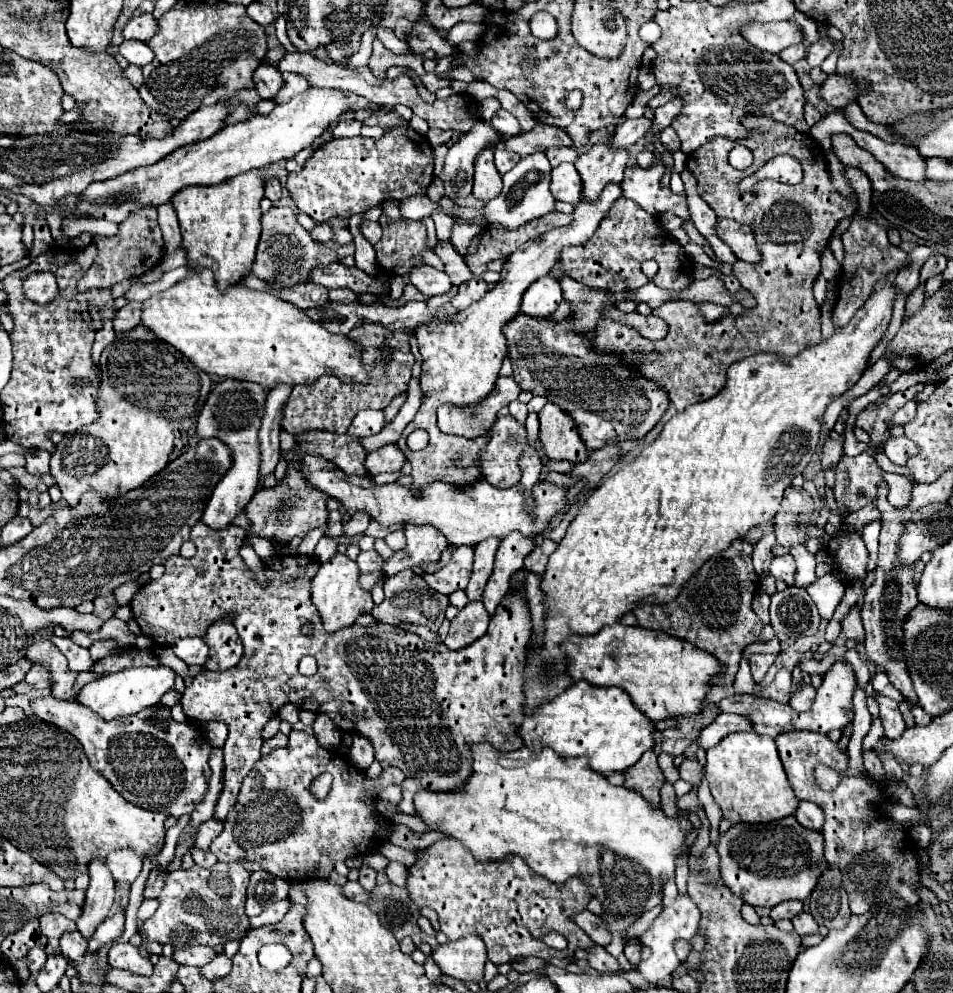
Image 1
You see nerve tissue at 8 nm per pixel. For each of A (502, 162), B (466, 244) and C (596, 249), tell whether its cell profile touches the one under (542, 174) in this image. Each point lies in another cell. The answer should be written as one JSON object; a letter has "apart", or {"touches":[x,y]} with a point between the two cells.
{"A":{"touches":[513,166]},"B":{"touches":[465,218]},"C":"apart"}

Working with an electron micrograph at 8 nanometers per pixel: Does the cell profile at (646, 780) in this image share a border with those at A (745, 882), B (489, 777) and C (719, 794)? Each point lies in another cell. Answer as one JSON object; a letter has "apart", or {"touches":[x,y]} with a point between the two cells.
{"A":"apart","B":{"touches":[641,796]},"C":"apart"}

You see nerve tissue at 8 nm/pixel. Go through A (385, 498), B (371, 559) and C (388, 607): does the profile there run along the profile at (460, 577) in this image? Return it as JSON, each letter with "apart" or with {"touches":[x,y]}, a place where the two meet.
{"A":{"touches":[462,544]},"B":"apart","C":{"touches":[430,588]}}

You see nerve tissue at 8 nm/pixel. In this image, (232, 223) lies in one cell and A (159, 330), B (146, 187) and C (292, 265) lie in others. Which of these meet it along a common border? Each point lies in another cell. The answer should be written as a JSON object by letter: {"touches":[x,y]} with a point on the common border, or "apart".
{"A":{"touches":[214,278]},"B":{"touches":[214,184]},"C":{"touches":[257,243]}}

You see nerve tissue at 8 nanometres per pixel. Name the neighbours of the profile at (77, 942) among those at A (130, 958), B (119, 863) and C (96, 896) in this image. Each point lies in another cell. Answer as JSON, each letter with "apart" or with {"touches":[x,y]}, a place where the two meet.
{"A":"apart","B":"apart","C":{"touches":[82,934]}}

